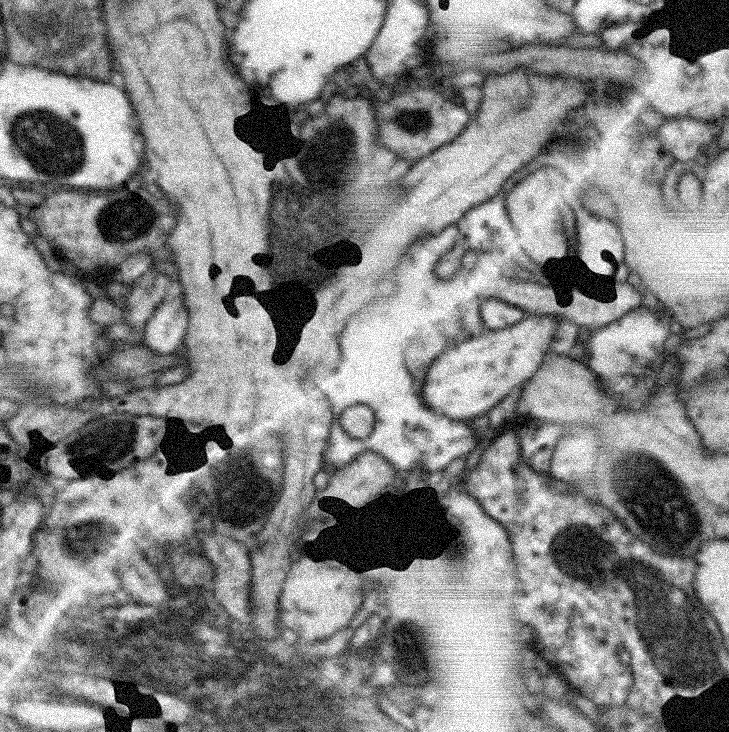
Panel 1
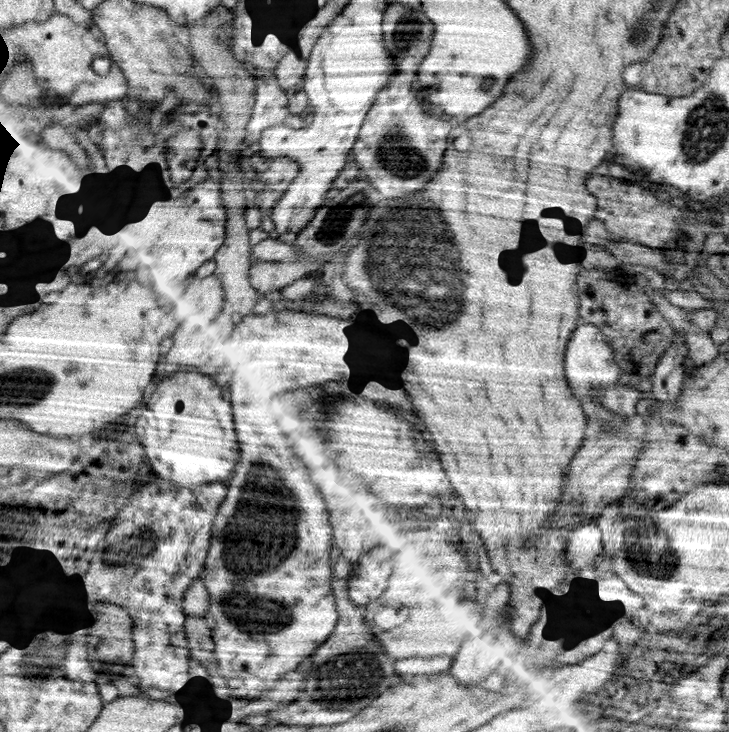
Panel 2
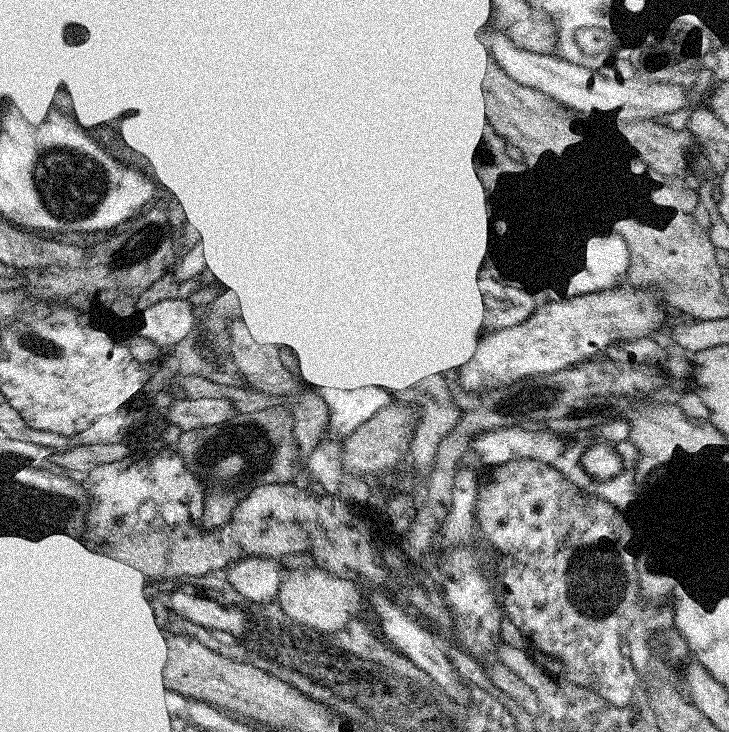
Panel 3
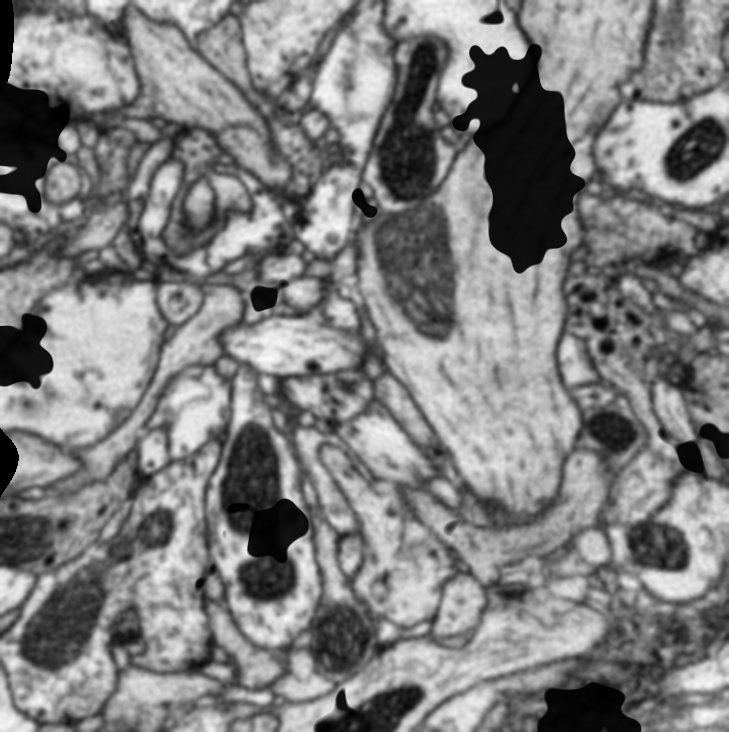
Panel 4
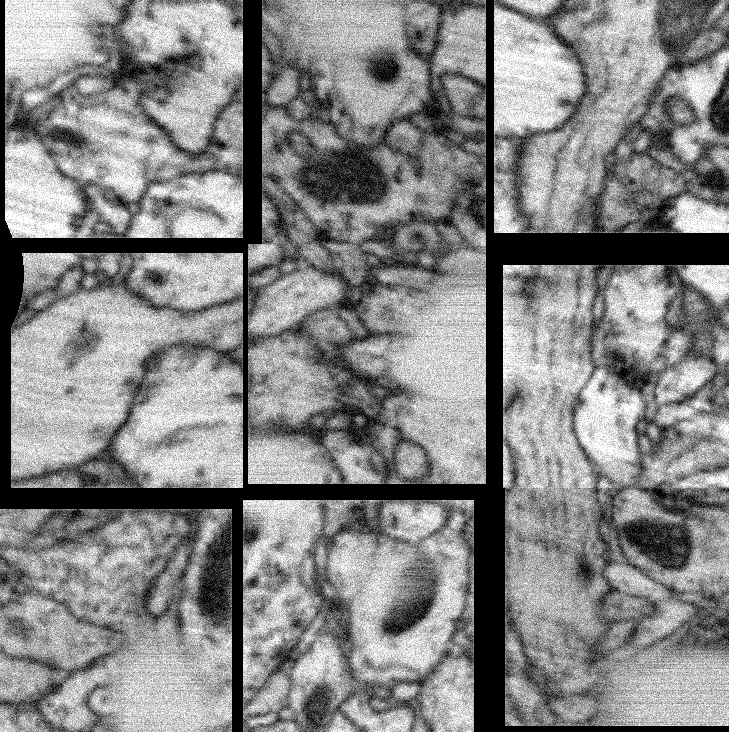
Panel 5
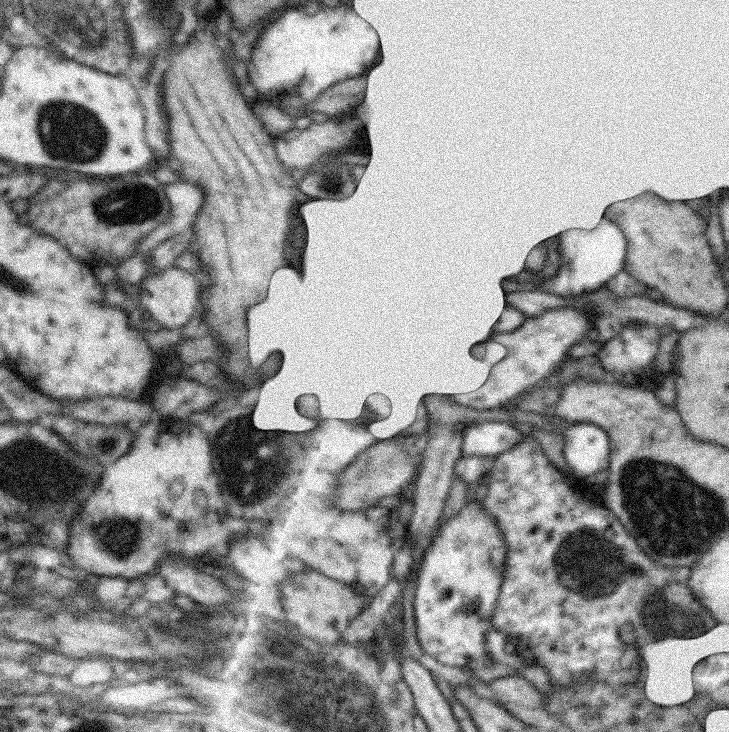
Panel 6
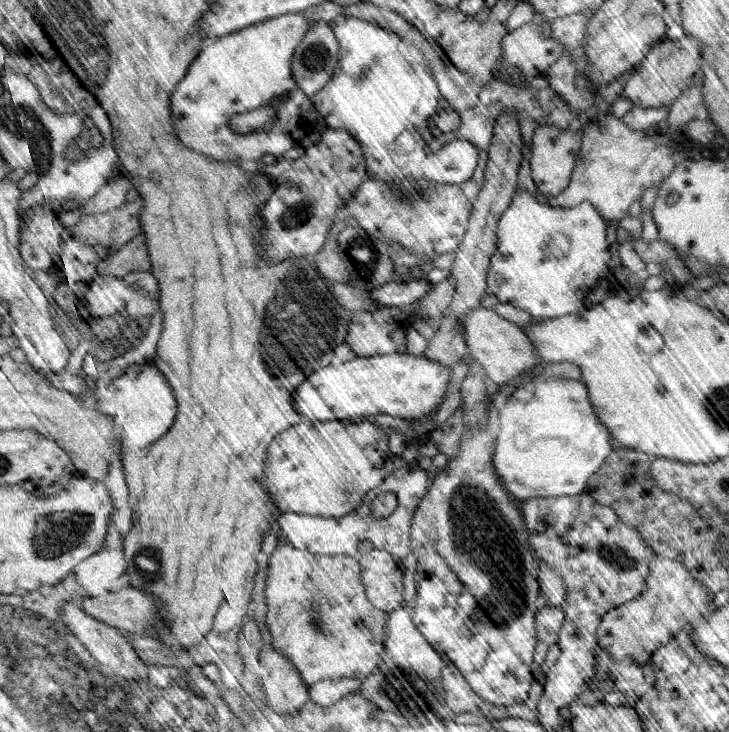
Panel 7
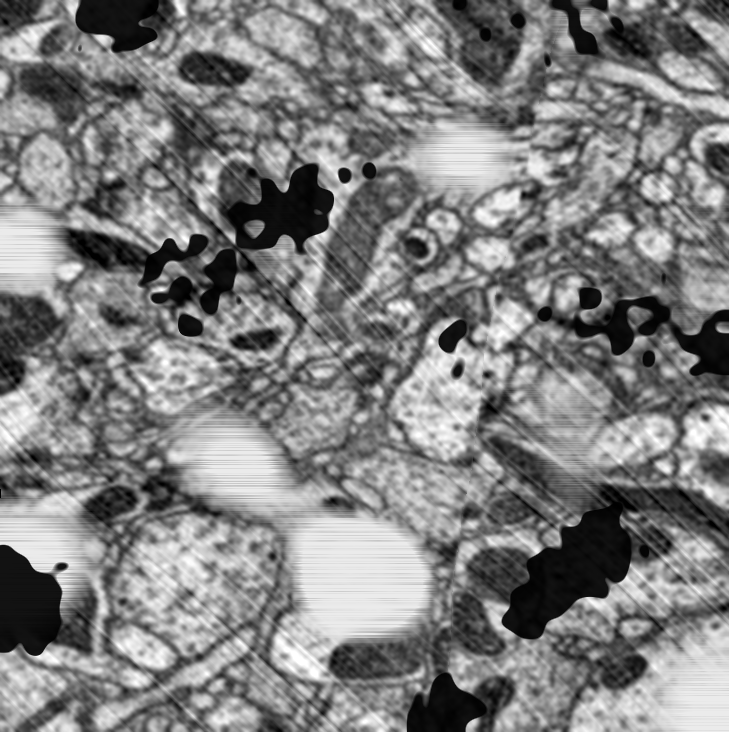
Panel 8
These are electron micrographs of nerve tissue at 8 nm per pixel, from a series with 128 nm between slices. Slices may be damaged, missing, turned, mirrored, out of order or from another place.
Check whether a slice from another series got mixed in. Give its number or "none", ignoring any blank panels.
8

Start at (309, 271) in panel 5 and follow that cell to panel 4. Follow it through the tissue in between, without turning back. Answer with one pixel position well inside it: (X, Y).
(197, 340)

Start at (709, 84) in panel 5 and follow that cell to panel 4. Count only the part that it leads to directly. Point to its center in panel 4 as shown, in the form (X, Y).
(692, 153)

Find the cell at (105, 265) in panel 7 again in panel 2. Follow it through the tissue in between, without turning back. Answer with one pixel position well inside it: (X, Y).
(628, 252)

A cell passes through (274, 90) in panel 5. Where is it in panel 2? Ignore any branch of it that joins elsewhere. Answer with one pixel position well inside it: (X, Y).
(290, 70)

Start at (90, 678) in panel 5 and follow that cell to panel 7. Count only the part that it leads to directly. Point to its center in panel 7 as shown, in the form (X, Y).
(623, 675)

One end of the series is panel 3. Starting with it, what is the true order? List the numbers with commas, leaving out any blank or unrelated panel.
3, 6, 1, 4, 2, 7, 5

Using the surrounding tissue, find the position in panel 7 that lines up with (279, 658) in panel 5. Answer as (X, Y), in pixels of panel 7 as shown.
(450, 656)

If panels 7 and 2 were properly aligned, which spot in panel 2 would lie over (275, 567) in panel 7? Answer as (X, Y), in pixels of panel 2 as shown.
(462, 546)

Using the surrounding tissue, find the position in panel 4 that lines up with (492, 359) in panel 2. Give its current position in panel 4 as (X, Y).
(492, 378)

